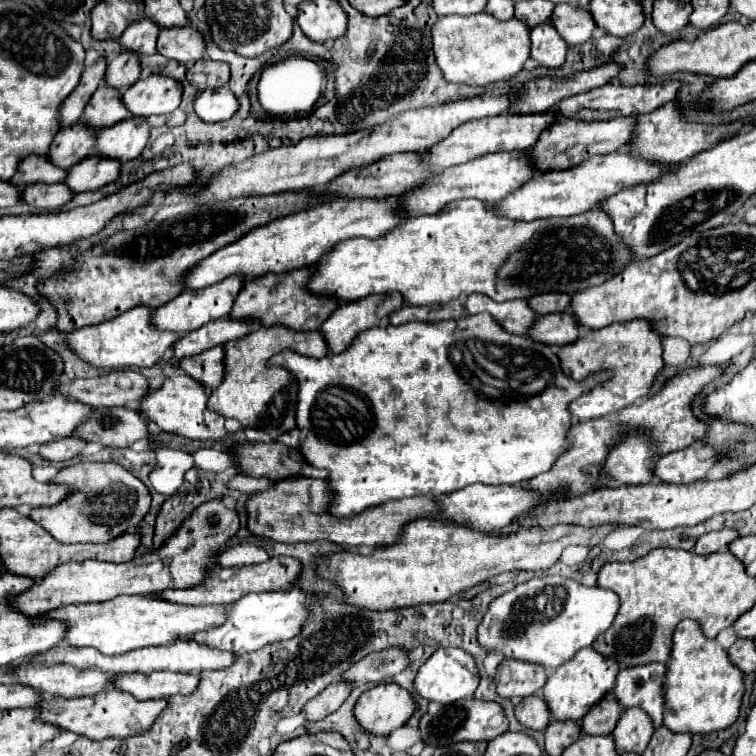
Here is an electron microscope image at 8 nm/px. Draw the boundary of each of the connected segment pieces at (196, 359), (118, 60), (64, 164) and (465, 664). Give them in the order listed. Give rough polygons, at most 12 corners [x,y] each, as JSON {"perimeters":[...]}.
{"perimeters":[[[216,345],[178,363],[214,391],[224,377],[224,349]],[[120,53],[108,63],[106,85],[130,87],[142,75],[136,53]],[[84,121],[62,127],[50,159],[70,169],[94,149],[94,129]],[[438,649],[414,687],[428,701],[472,697],[480,683],[474,657]]]}

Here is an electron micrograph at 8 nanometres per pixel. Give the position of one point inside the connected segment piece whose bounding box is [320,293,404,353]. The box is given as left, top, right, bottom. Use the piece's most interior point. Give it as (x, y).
(348, 320)

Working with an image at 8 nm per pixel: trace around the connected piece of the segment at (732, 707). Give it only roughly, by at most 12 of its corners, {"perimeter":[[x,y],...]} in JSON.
{"perimeter":[[694,619],[674,631],[664,725],[712,733],[740,713],[744,673]]}

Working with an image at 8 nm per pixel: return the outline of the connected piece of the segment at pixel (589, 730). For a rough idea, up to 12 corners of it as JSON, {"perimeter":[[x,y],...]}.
{"perimeter":[[606,695],[582,719],[586,735],[610,735],[622,707]]}

